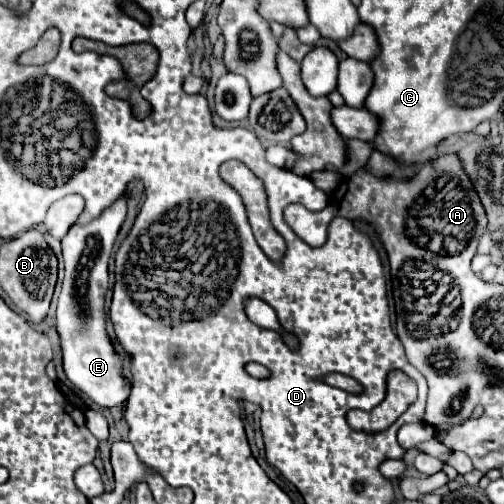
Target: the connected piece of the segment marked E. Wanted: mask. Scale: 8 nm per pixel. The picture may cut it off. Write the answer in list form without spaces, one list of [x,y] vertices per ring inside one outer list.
[[[121,194],[111,206],[105,208],[95,220],[87,224],[75,224],[61,240],[65,278],[57,302],[57,332],[63,350],[63,368],[67,378],[85,392],[97,406],[113,408],[129,398],[131,384],[121,374],[119,354],[113,350],[105,332],[105,292],[109,282],[109,254],[117,232],[127,214],[127,194]]]

